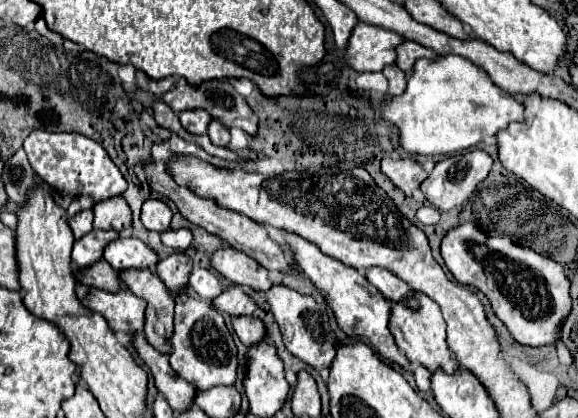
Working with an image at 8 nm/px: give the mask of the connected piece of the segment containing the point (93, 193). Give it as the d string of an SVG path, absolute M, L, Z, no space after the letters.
M33 130L23 144L27 158L41 180L45 180L55 192L79 196L91 196L93 202L101 202L111 196L121 196L127 190L127 182L119 168L111 162L101 144L75 132L43 132Z

